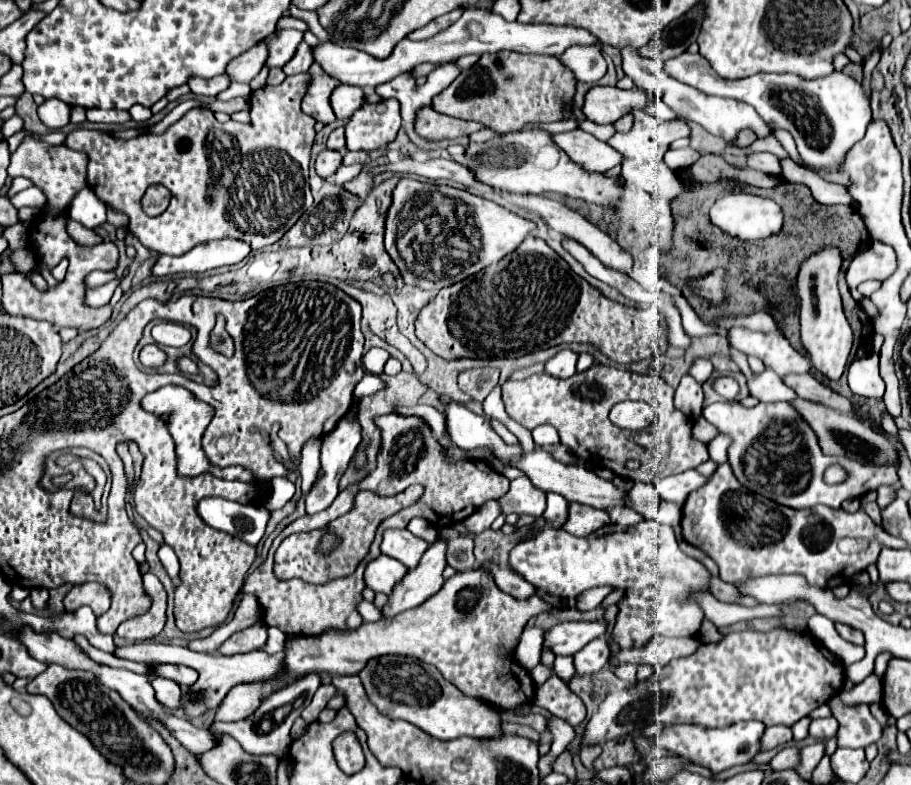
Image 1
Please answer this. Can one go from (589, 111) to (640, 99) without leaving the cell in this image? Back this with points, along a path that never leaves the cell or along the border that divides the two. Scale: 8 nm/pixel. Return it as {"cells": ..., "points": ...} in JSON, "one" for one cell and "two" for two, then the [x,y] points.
{"cells":"one","points":[[590,110]]}

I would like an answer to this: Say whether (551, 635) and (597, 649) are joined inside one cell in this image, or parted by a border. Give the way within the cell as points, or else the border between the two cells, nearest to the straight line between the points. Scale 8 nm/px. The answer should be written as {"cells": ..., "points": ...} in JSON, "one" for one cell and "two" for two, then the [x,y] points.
{"cells":"two","points":[[574,657],[574,654],[582,650],[586,644],[589,644],[596,638],[605,636]]}

